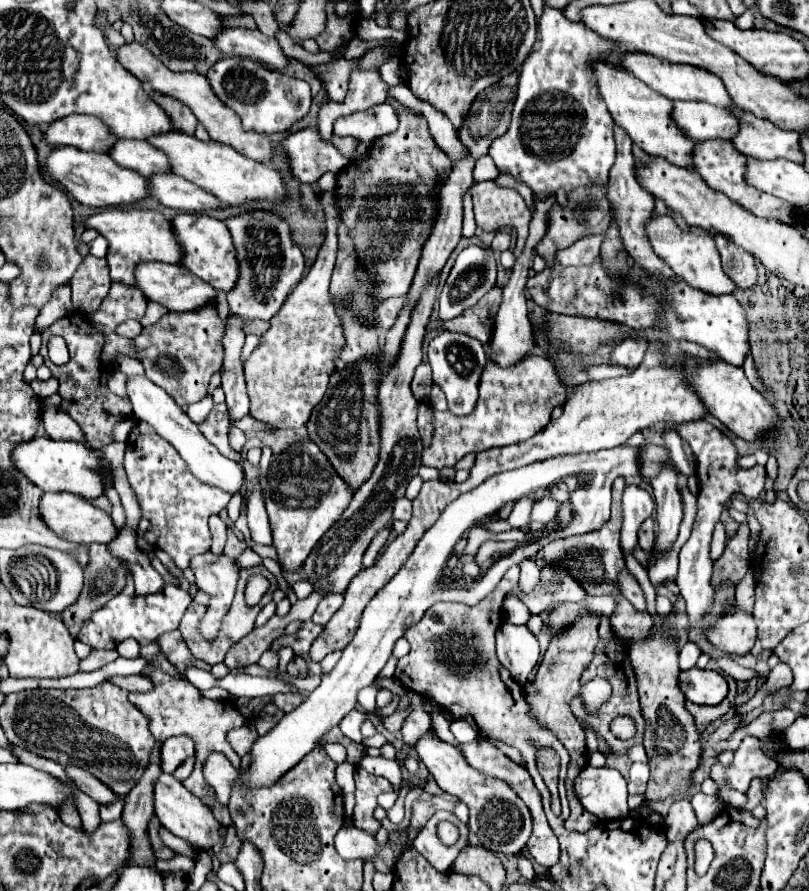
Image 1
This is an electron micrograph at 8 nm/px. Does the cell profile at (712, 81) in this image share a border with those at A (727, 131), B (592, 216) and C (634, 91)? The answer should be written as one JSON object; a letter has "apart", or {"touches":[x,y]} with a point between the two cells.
{"A":{"touches":[702,102]},"B":"apart","C":{"touches":[644,82]}}

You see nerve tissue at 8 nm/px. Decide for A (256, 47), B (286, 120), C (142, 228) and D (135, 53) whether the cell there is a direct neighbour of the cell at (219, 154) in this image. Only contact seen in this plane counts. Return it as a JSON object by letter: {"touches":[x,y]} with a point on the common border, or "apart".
{"A":"apart","B":"apart","C":"apart","D":{"touches":[239,152]}}

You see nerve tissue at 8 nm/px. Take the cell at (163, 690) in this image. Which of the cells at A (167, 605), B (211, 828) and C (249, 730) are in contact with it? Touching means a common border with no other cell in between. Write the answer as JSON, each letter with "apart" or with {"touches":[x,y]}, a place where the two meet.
{"A":"apart","B":{"touches":[191,792]},"C":{"touches":[229,742]}}

